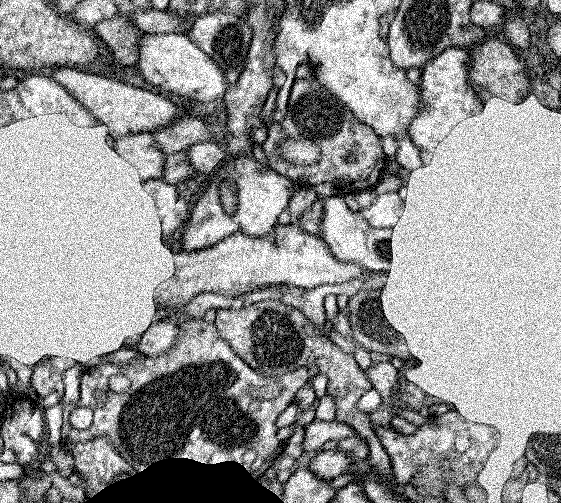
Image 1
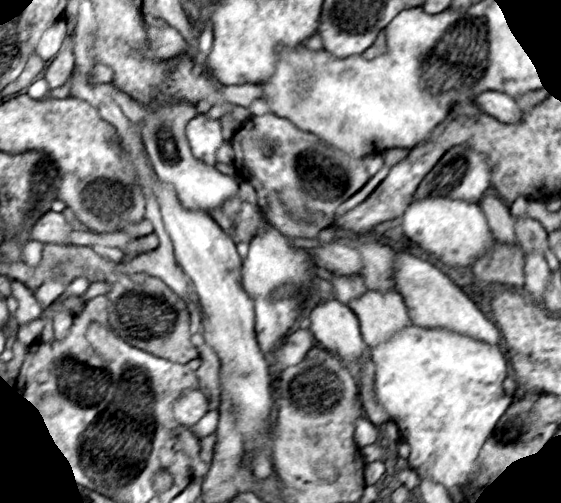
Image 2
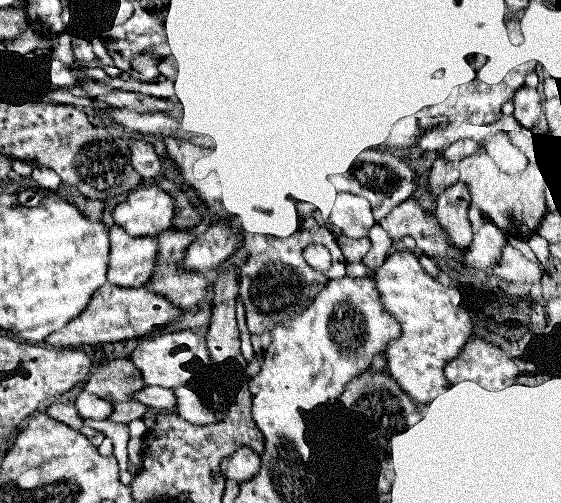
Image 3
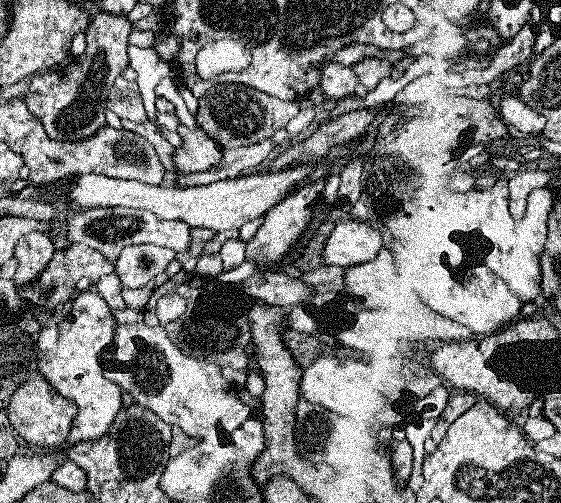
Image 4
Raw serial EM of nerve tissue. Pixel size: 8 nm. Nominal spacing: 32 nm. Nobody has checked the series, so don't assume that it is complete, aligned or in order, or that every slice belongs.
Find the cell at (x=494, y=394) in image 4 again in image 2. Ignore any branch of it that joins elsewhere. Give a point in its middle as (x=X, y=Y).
(x=547, y=352)

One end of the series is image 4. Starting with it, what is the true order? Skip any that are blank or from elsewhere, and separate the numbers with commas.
4, 3, 2, 1

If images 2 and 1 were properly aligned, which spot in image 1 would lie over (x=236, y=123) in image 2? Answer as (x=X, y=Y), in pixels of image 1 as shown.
(x=386, y=174)

